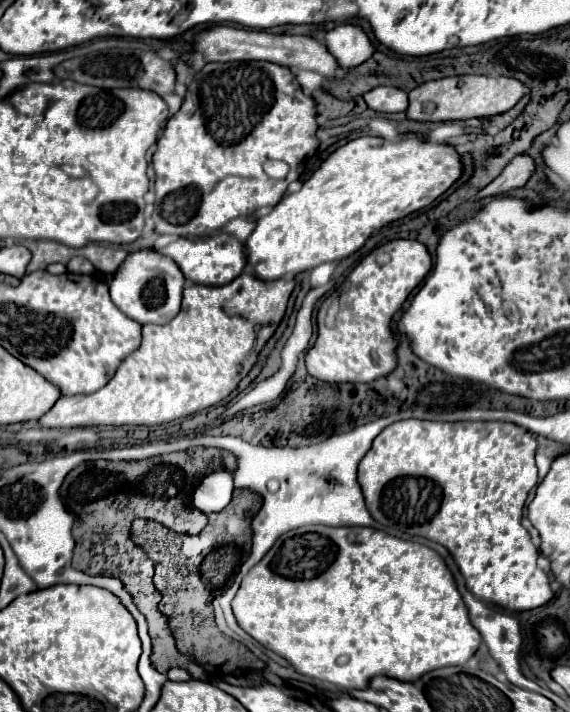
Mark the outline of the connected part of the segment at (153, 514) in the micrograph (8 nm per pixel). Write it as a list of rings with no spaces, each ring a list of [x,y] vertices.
[[[192,447],[188,451],[158,455],[144,461],[90,461],[72,469],[60,489],[62,501],[74,515],[76,551],[72,567],[88,575],[118,577],[148,621],[152,641],[150,661],[154,669],[168,673],[172,667],[184,667],[194,679],[202,681],[208,679],[204,669],[192,656],[180,655],[174,645],[168,619],[158,611],[162,597],[152,583],[154,563],[148,561],[146,553],[130,539],[130,525],[134,519],[144,517],[160,521],[178,533],[198,535],[206,527],[206,515],[192,505],[192,489],[206,471],[214,471],[217,461],[220,461],[220,469],[224,469],[225,465],[226,469],[234,472],[237,467],[232,453],[204,447]]]

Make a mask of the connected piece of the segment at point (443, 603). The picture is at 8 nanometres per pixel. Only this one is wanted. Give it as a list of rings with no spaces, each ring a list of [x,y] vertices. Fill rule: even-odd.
[[[308,525],[308,527],[300,527],[294,531],[284,533],[274,547],[270,549],[270,553],[250,569],[250,573],[244,577],[234,601],[232,601],[232,609],[236,615],[238,625],[250,635],[254,637],[258,643],[262,643],[266,649],[282,655],[284,659],[288,659],[294,669],[302,675],[325,681],[328,684],[340,685],[344,689],[366,689],[370,677],[378,677],[378,675],[386,675],[386,677],[394,677],[400,681],[414,681],[418,677],[422,677],[424,673],[432,671],[432,669],[440,669],[440,667],[452,667],[464,673],[464,665],[476,651],[480,648],[482,637],[480,633],[474,629],[474,625],[470,623],[468,617],[468,609],[456,589],[454,577],[448,571],[444,559],[432,551],[430,547],[416,543],[416,541],[404,541],[392,535],[386,535],[382,531],[376,531],[372,527],[324,527],[324,525]]]

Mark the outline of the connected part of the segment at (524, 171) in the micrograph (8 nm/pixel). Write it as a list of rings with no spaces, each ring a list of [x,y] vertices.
[[[520,153],[504,167],[504,171],[490,185],[486,185],[478,193],[478,197],[502,195],[502,193],[508,193],[516,187],[522,187],[532,177],[534,169],[536,169],[536,161],[528,153]]]

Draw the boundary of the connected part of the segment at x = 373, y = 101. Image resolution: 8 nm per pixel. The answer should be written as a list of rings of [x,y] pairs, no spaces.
[[[374,87],[364,95],[364,101],[378,113],[400,113],[408,107],[408,93],[398,87]]]

